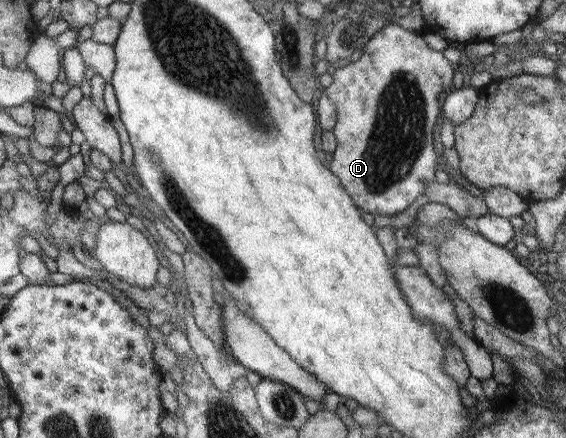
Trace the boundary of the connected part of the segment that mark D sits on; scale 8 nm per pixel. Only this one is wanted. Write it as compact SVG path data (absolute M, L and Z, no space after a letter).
M386 24L382 26L374 36L368 39L368 42L361 50L361 56L355 61L347 65L337 68L332 77L332 83L324 88L323 93L334 103L336 107L335 126L335 149L331 152L332 161L330 167L327 168L330 173L334 174L341 182L344 190L350 195L352 202L363 212L378 216L395 216L400 213L406 206L409 206L415 198L423 194L424 187L435 180L434 172L438 168L436 164L439 162L438 157L434 153L434 140L432 139L432 130L434 124L438 120L441 104L438 102L440 94L444 90L452 89L451 80L452 73L455 71L455 66L450 64L442 55L442 51L436 51L429 48L426 42L422 39L421 33L404 30L396 24Z

